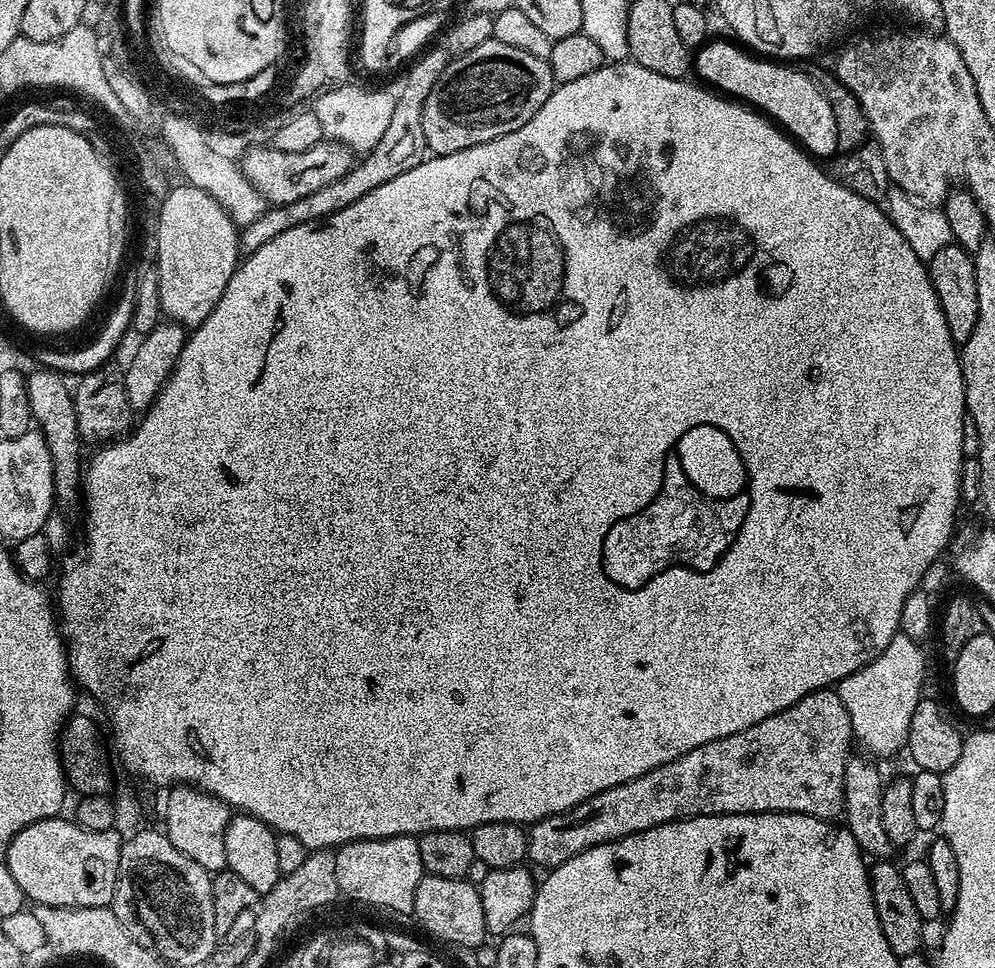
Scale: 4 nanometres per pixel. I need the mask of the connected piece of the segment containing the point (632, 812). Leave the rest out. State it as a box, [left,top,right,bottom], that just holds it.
[527,688,854,870]

